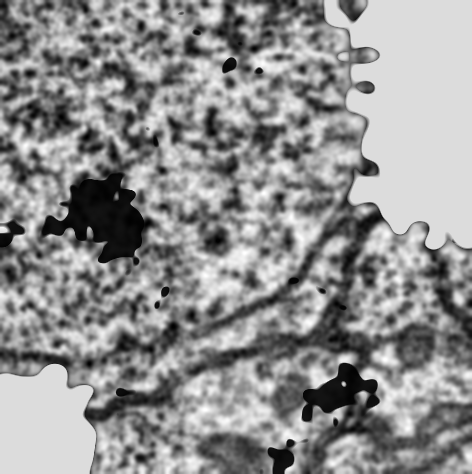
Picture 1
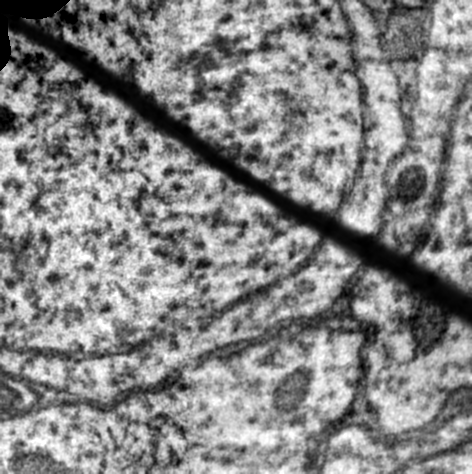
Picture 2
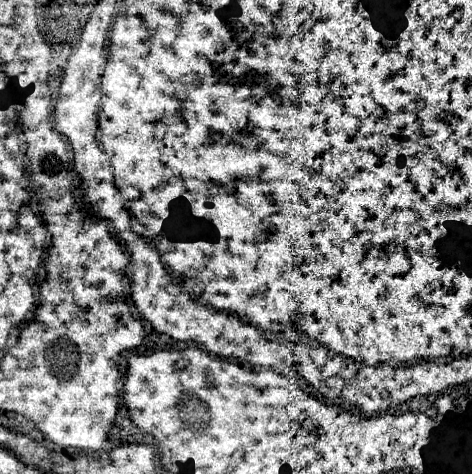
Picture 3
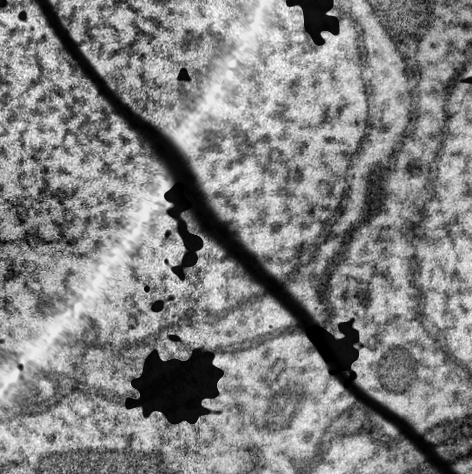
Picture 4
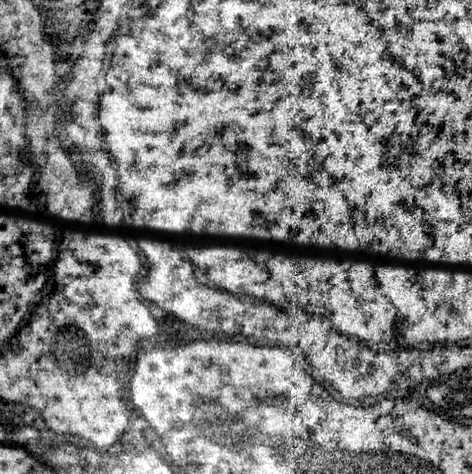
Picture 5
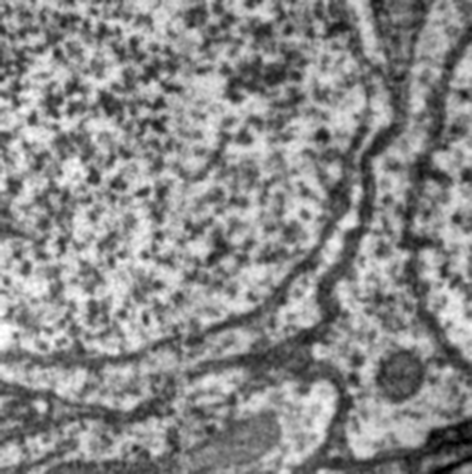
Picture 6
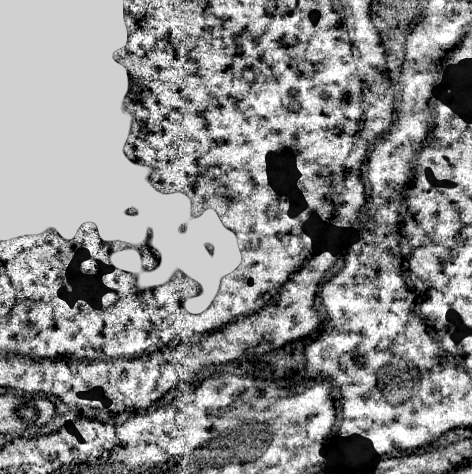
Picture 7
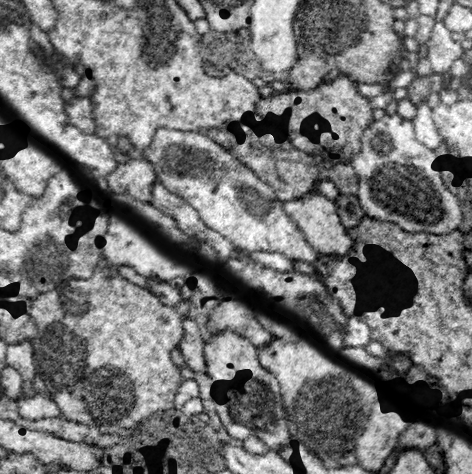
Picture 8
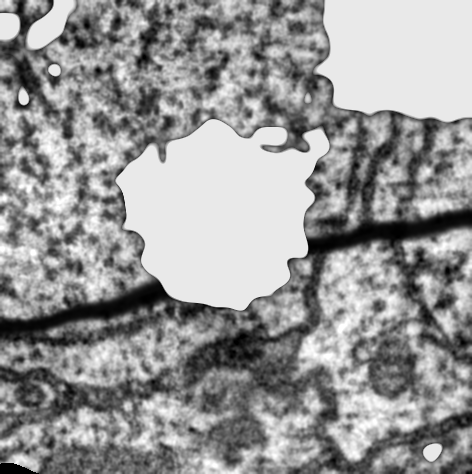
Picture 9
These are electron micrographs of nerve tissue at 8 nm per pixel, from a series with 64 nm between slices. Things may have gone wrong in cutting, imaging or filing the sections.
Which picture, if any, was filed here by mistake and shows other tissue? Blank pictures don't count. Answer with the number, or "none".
8

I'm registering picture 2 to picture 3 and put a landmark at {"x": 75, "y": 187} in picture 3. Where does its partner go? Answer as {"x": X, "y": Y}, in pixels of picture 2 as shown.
{"x": 381, "y": 212}

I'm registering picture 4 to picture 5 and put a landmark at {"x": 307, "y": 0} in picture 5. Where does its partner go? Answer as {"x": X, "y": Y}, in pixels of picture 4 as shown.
{"x": 154, "y": 1}

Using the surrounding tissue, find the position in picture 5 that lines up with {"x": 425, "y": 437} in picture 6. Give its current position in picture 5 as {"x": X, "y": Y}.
{"x": 48, "y": 422}

